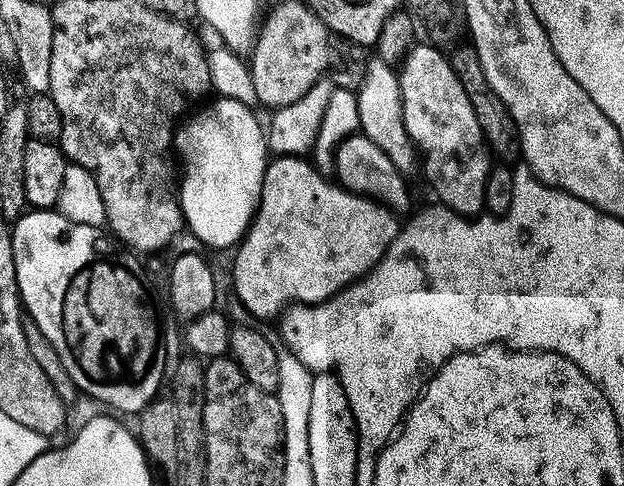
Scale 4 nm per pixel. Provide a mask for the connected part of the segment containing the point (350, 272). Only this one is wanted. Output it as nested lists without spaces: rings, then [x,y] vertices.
[[[276,155],[269,162],[268,168],[264,171],[264,184],[262,185],[259,210],[234,251],[236,256],[232,259],[232,285],[236,289],[236,295],[240,298],[245,309],[258,319],[272,319],[276,314],[277,318],[285,308],[292,304],[306,303],[311,305],[313,303],[324,303],[344,290],[345,287],[352,286],[356,280],[368,274],[369,271],[373,271],[379,265],[380,259],[386,253],[386,249],[390,249],[394,237],[402,229],[402,223],[396,220],[399,219],[397,212],[393,211],[391,207],[385,207],[383,203],[370,199],[366,195],[356,195],[353,191],[348,191],[345,187],[341,187],[339,182],[333,181],[331,178],[328,180],[326,176],[319,175],[306,160],[307,158],[299,155]]]

